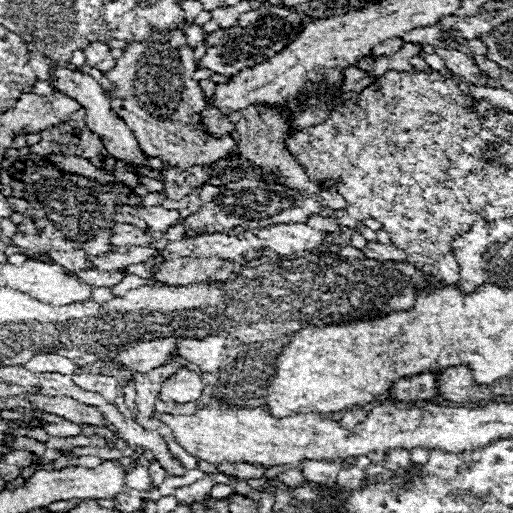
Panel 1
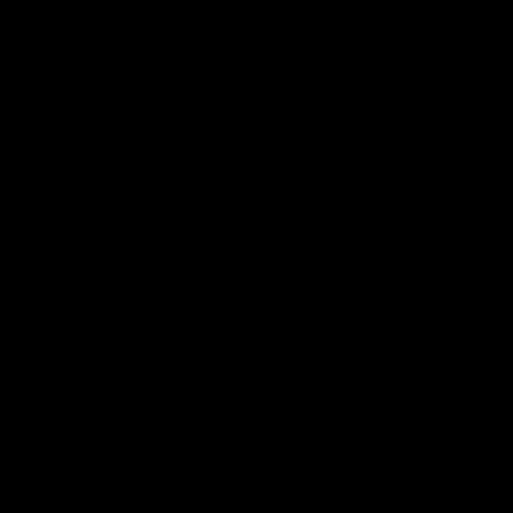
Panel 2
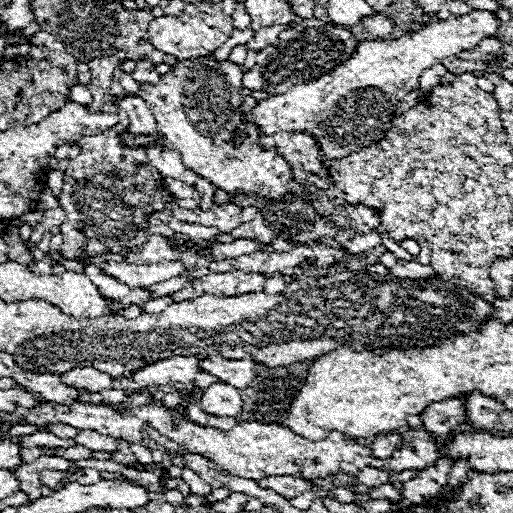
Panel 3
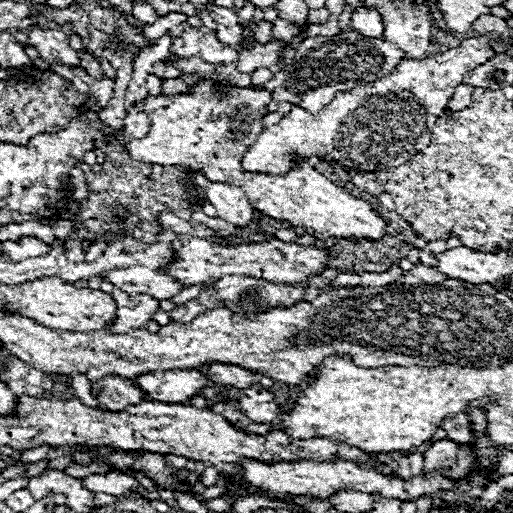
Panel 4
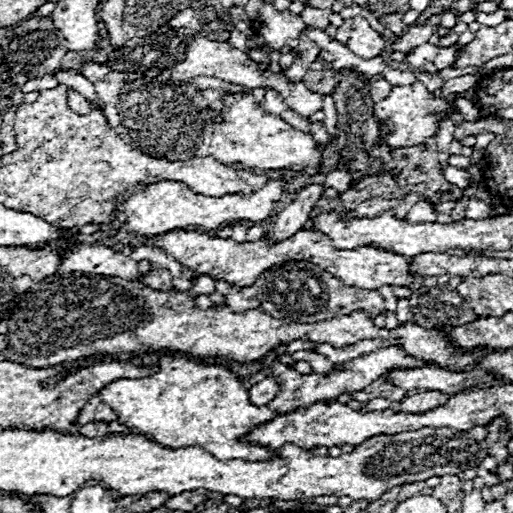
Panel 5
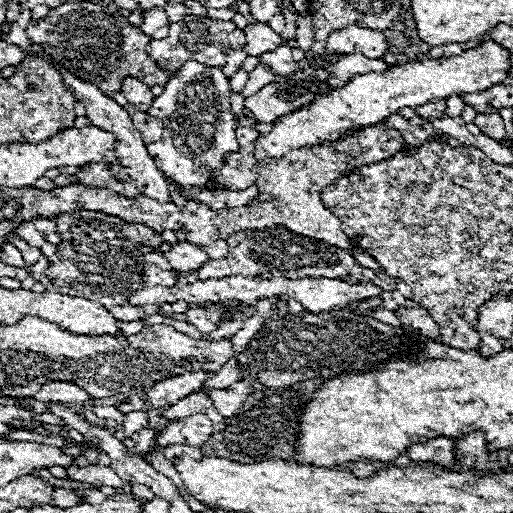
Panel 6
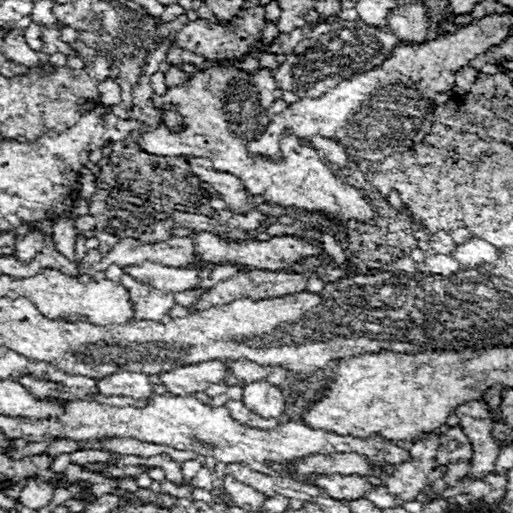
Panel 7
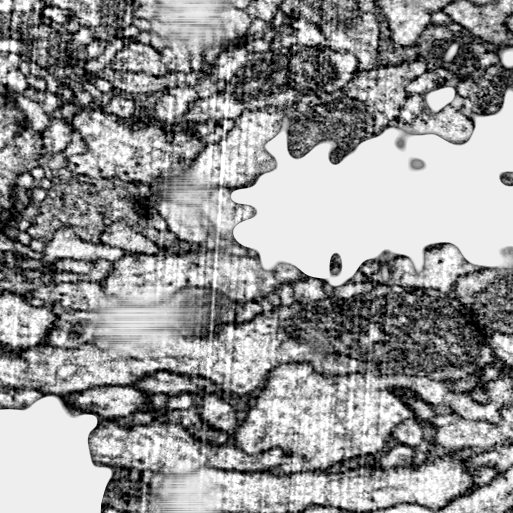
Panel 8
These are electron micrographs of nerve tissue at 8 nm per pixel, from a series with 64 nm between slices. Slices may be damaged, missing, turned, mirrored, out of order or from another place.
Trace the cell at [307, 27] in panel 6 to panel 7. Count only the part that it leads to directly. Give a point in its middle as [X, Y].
[329, 7]

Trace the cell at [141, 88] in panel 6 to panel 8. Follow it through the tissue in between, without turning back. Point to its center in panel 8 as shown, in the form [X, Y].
[118, 106]

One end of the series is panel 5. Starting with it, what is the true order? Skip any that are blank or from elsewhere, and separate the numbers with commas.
5, 8, 4, 7, 3, 1, 6

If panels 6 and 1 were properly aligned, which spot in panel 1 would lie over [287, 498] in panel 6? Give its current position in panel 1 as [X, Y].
[282, 447]

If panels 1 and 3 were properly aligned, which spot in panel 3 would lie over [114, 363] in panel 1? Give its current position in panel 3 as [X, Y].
[150, 377]

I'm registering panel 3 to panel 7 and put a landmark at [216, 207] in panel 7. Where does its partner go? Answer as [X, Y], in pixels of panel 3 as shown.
[181, 204]

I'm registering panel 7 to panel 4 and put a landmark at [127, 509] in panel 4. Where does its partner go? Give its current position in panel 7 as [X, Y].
[140, 503]

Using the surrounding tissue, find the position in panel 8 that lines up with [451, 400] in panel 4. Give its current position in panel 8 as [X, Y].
[405, 407]

